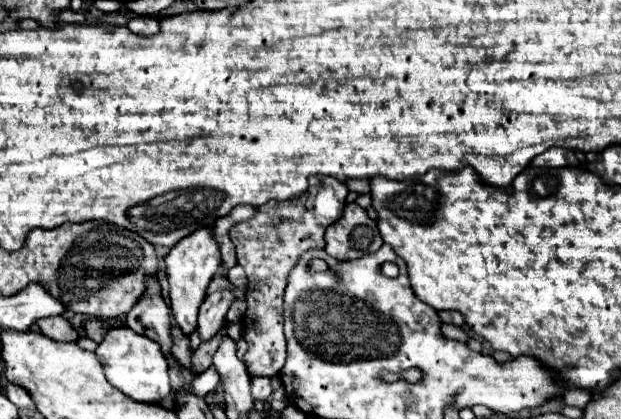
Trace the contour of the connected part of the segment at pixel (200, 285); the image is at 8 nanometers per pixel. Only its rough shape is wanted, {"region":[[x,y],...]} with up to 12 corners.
{"region":[[198,229],[166,255],[172,313],[196,329],[206,287],[220,265],[212,229]]}

